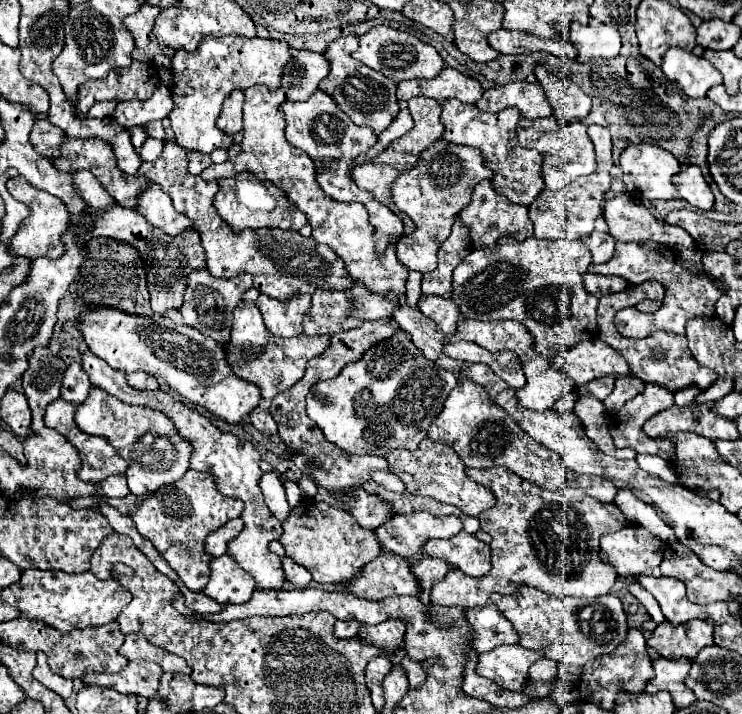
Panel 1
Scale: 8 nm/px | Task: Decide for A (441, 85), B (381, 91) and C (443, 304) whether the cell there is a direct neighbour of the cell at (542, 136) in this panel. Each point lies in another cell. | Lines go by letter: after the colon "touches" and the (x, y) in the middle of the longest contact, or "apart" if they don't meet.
A: apart
B: apart
C: apart

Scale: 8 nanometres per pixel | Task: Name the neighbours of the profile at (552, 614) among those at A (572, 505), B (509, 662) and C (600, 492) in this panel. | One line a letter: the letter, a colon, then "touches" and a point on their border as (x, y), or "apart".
A: touches (547, 593)
B: touches (533, 648)
C: apart

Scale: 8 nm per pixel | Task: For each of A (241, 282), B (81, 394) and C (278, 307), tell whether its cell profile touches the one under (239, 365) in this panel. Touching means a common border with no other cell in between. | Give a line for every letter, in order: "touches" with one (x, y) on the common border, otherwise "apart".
A: touches (232, 323)
B: apart
C: touches (268, 329)

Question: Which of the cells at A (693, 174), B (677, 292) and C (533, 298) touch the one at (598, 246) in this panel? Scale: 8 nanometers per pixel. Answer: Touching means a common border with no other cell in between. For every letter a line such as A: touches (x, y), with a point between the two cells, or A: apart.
A: apart
B: touches (611, 256)
C: touches (589, 250)

